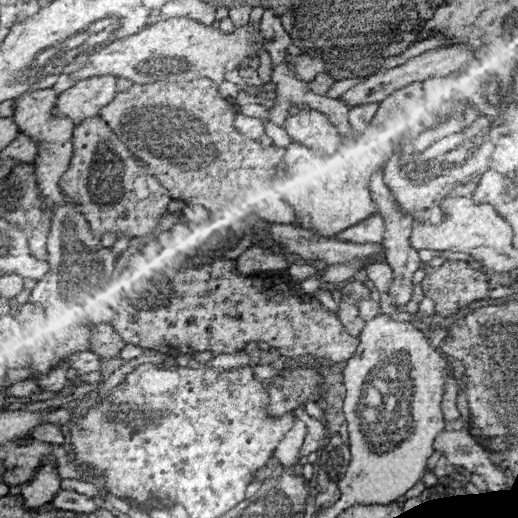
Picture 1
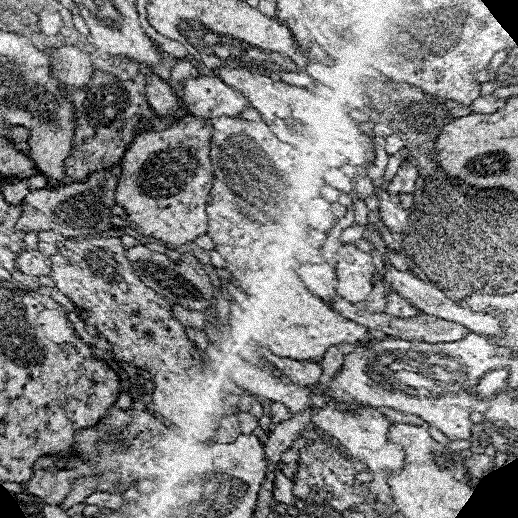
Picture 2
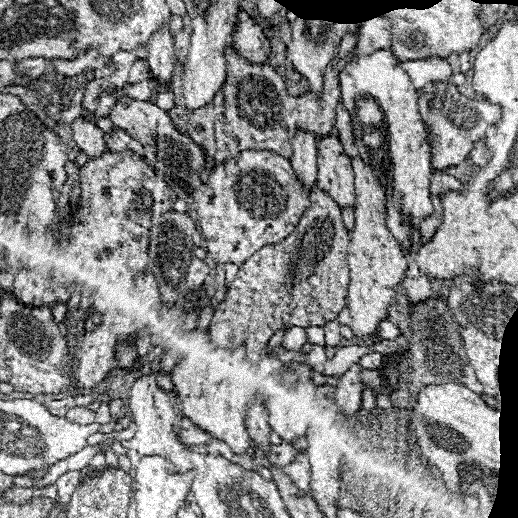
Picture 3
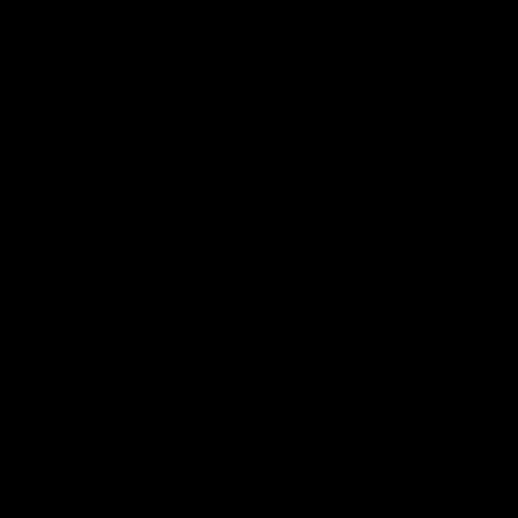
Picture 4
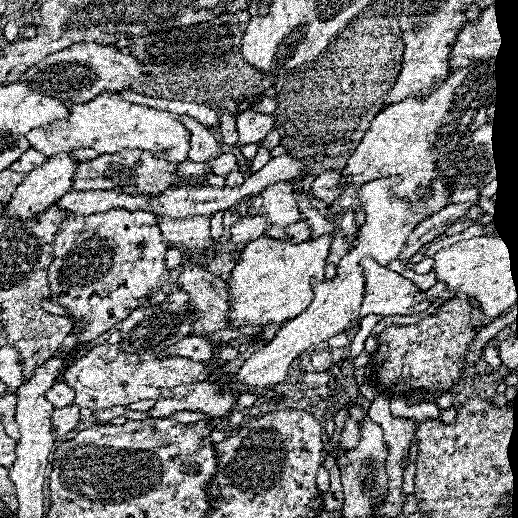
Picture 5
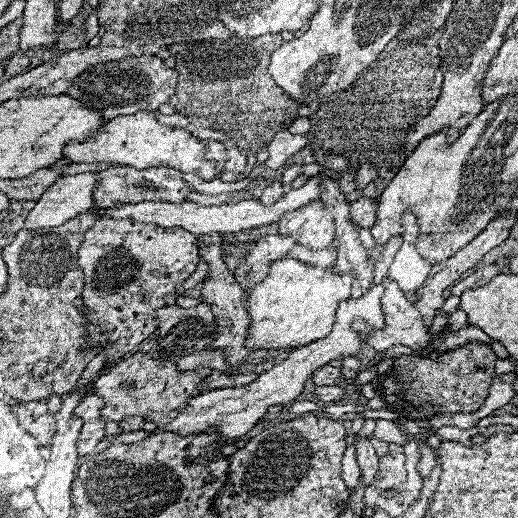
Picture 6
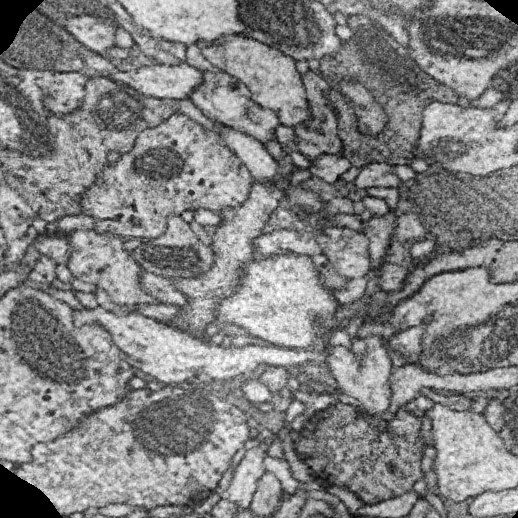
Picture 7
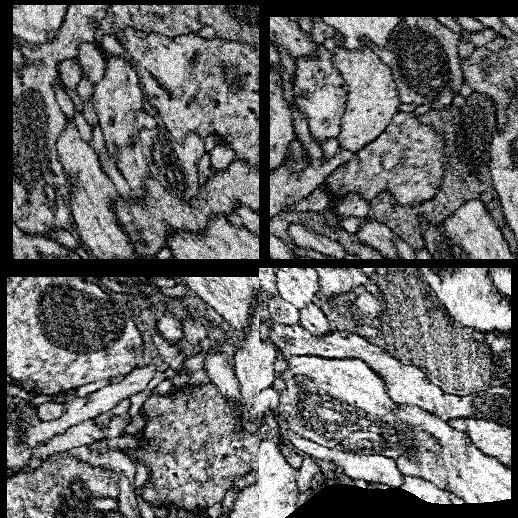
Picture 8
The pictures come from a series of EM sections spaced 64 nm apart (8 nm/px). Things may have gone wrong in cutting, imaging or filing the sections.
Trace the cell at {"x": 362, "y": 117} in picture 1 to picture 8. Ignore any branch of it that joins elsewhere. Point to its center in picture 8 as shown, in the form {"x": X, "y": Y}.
{"x": 311, "y": 318}

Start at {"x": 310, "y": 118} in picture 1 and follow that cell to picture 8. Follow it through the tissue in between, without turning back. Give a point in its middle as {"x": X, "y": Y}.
{"x": 296, "y": 279}

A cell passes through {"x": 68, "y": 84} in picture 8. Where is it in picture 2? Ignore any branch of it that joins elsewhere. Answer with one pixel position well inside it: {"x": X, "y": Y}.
{"x": 33, "y": 262}

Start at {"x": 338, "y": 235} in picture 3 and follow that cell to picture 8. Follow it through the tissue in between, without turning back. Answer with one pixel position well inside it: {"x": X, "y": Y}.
{"x": 319, "y": 93}

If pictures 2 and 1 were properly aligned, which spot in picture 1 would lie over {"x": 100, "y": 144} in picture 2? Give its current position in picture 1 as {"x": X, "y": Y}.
{"x": 38, "y": 220}

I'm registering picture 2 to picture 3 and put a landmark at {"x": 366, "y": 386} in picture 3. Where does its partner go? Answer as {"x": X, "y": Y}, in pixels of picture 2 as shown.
{"x": 393, "y": 189}

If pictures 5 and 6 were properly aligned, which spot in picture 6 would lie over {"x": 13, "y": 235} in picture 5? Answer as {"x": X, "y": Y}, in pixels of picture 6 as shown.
{"x": 42, "y": 237}

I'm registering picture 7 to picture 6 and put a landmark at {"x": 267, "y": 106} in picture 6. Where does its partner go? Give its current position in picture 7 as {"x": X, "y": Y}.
{"x": 400, "y": 135}

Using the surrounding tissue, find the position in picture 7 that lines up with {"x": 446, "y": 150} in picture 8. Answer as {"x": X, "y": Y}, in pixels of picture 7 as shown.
{"x": 370, "y": 82}

